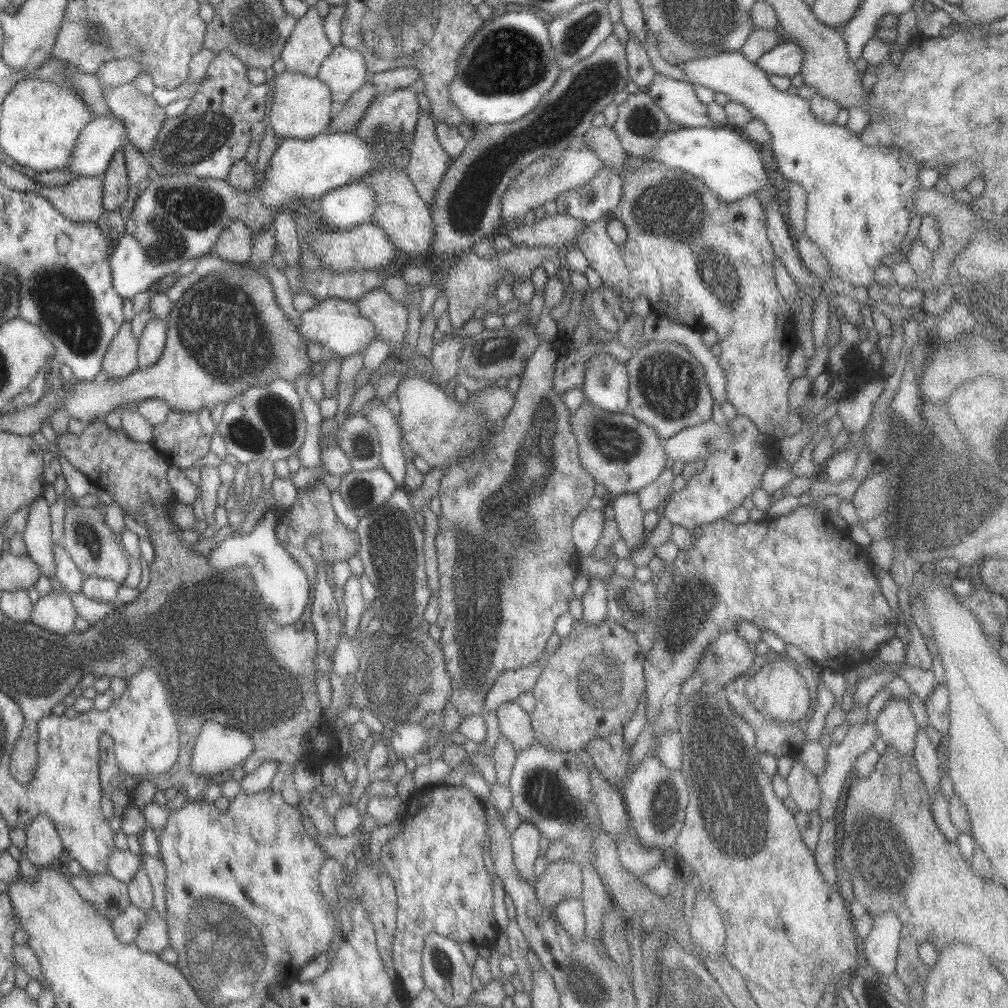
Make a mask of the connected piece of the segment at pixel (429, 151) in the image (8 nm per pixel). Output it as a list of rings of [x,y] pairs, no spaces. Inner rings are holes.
[[[419,108],[408,158],[403,166],[410,183],[427,206],[434,199],[434,190],[451,161],[437,141],[434,122],[427,111]]]

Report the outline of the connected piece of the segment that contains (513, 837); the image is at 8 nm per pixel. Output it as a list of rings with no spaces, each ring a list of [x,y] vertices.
[[[520,821],[509,835],[512,861],[517,874],[533,886],[536,876],[533,875],[533,862],[537,857],[540,832],[527,821]]]

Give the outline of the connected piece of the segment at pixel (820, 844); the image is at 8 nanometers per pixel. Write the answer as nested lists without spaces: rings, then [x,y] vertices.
[[[822,821],[819,826],[818,841],[812,850],[814,861],[820,875],[830,884],[835,882],[835,823]]]

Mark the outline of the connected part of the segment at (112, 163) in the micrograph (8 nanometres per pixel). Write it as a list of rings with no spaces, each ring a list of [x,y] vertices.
[[[123,150],[113,152],[102,176],[102,208],[115,212],[126,199],[128,178],[124,165]]]

